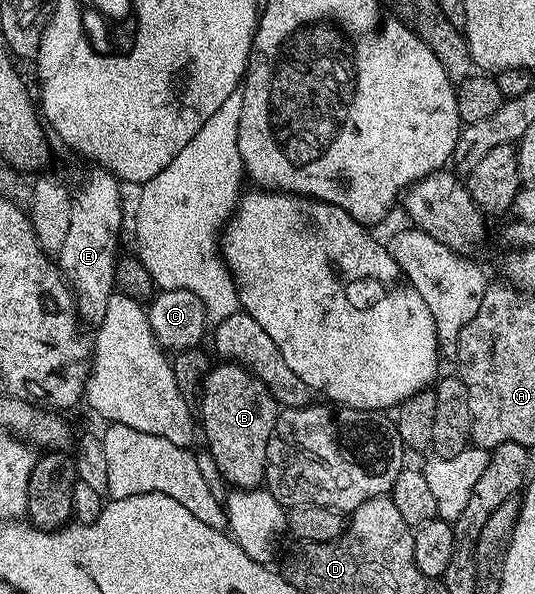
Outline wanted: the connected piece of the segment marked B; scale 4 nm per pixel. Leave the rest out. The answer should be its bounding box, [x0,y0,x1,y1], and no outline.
[198,361,280,488]

